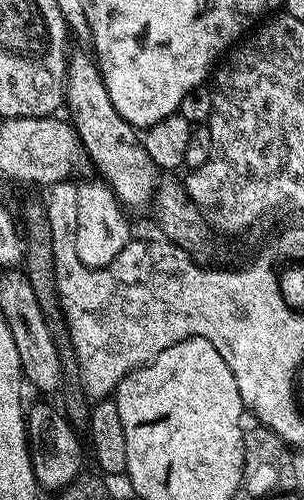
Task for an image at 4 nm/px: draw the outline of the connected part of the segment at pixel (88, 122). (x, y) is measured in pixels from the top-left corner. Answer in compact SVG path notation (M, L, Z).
M73 51L67 59L64 104L66 111L68 110L70 114L68 116L69 121L76 132L85 155L89 156L91 162L101 174L99 177L107 184L107 187L113 190L114 196L117 197L119 203L127 209L130 207L138 210L145 203L147 205L155 195L158 184L158 177L156 178L156 175L158 175L157 169L151 159L148 158L146 147L137 131L126 120L120 118L115 107L112 106L112 102L108 98L107 88L103 84L102 76L98 72L93 57L87 51L78 51L82 52L74 53Z

